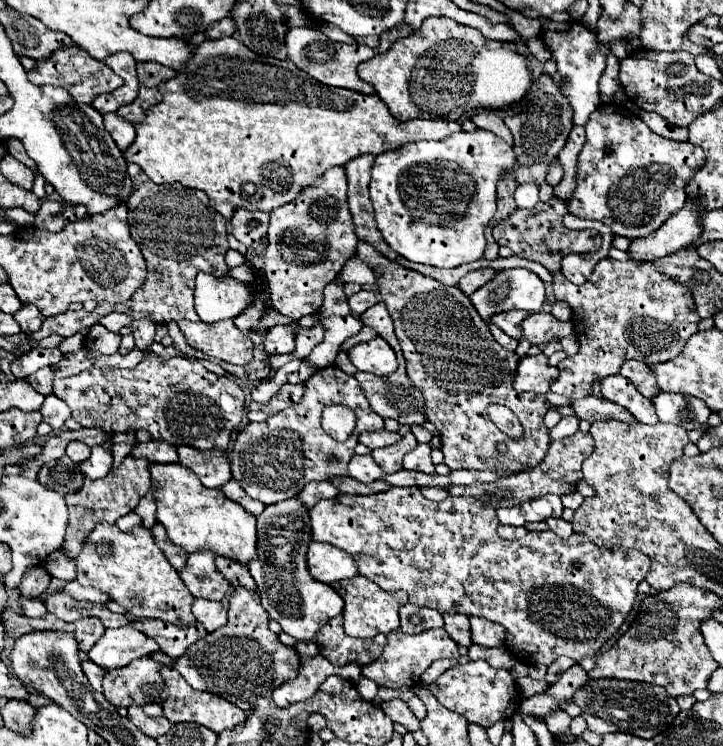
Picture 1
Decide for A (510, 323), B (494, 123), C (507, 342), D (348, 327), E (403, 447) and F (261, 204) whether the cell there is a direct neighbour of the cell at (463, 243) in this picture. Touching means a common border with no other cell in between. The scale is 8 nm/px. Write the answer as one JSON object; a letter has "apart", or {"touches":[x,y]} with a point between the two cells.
{"A":"apart","B":{"touches":[496,135]},"C":"apart","D":"apart","E":"apart","F":{"touches":[374,210]}}

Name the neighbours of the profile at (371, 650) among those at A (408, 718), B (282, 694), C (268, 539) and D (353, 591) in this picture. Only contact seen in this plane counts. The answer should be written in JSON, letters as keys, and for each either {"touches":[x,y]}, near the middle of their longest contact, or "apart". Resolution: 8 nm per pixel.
{"A":"apart","B":{"touches":[340,664]},"C":{"touches":[324,624]},"D":{"touches":[358,637]}}

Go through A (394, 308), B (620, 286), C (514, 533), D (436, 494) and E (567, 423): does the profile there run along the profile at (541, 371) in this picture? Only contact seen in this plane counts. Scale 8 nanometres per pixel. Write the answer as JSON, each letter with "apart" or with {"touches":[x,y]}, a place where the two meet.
{"A":{"touches":[519,391]},"B":{"touches":[555,377]},"C":"apart","D":"apart","E":"apart"}

